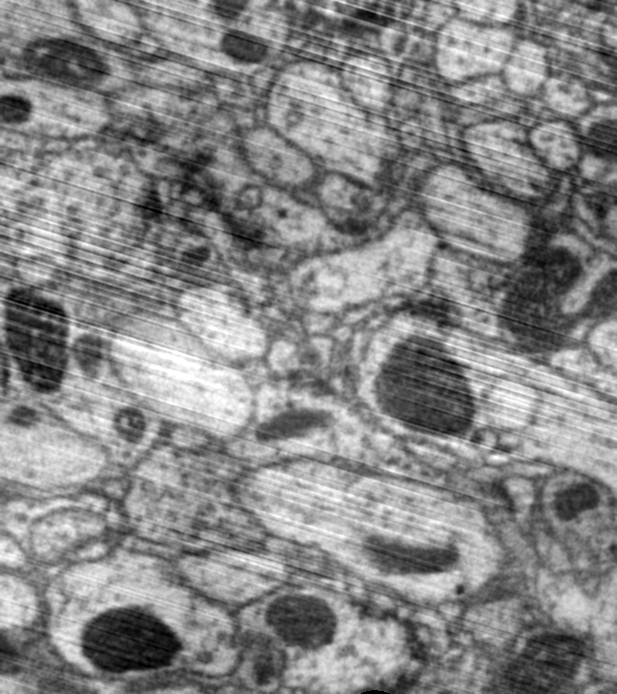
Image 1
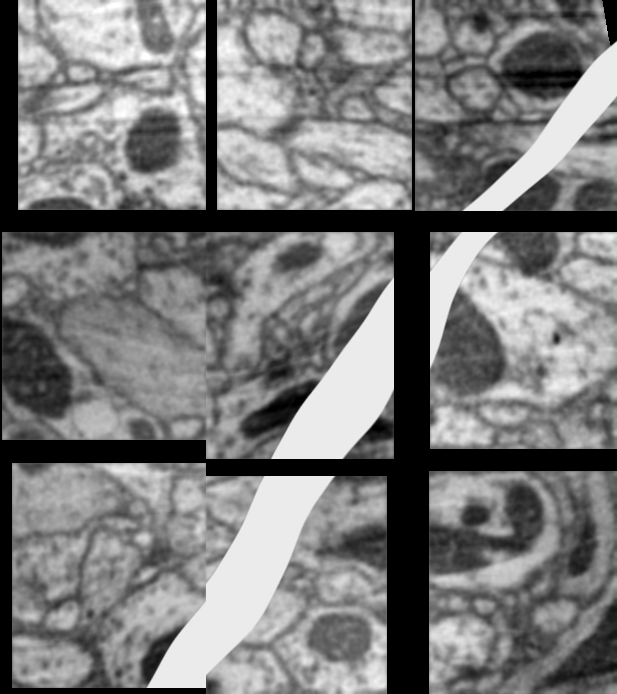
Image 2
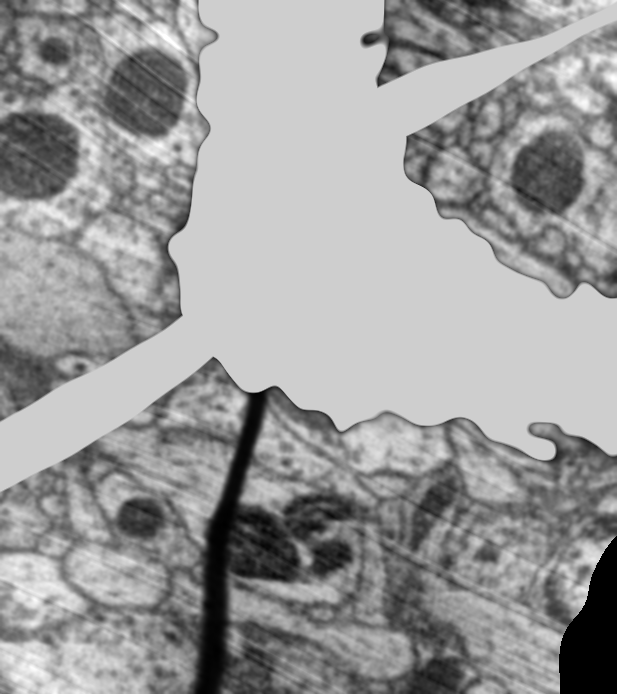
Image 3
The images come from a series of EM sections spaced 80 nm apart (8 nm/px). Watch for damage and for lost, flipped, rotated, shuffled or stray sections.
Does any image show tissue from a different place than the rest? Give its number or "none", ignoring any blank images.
none

